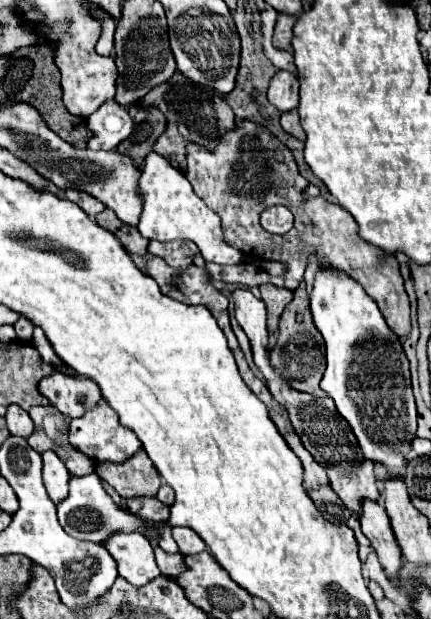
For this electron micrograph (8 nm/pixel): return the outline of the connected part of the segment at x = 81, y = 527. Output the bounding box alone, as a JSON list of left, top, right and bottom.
[57,473,147,543]

